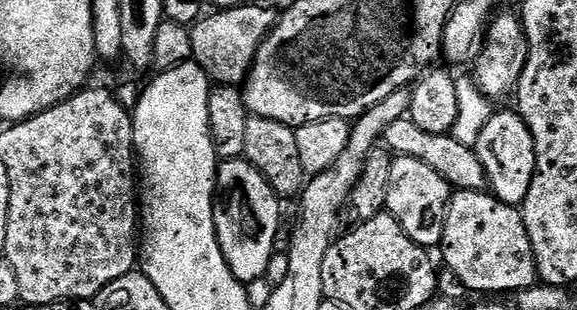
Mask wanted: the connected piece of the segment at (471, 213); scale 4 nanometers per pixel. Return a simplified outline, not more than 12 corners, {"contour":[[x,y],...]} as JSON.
{"contour":[[455,190],[441,262],[470,293],[539,282],[521,210]]}

